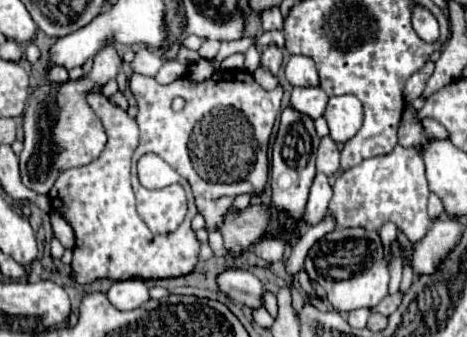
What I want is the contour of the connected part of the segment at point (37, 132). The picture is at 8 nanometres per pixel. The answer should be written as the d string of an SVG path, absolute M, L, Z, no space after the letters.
M105 47L95 57L93 71L87 75L87 79L69 81L63 85L43 83L43 87L33 89L25 117L25 145L19 157L21 179L25 187L47 195L61 171L87 165L101 155L107 143L107 135L103 131L103 125L97 123L95 113L87 105L85 93L93 85L105 85L109 79L117 79L121 63L123 61L117 51L113 47Z

